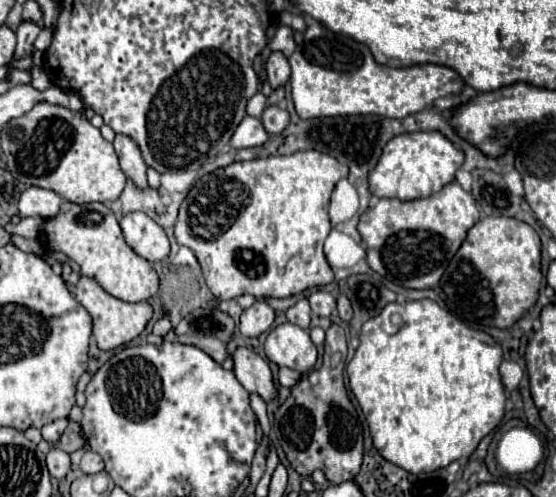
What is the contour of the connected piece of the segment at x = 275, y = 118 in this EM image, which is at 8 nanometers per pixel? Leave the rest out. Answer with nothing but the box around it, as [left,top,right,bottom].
[261,105,289,135]

